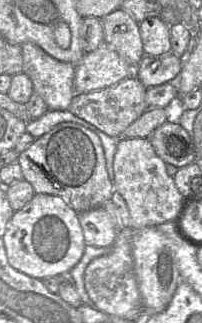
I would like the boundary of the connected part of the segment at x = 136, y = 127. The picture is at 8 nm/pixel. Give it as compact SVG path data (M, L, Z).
M178 97L178 107L148 108L139 118L131 123L122 133L121 138L147 138L153 130L164 122L177 123L184 110L181 109L181 98Z

